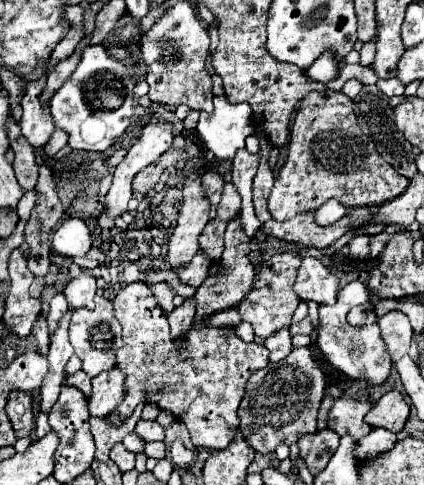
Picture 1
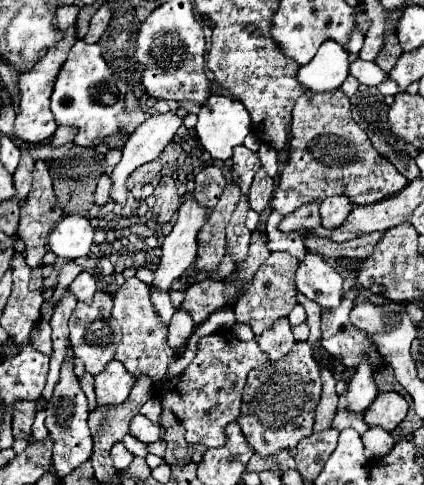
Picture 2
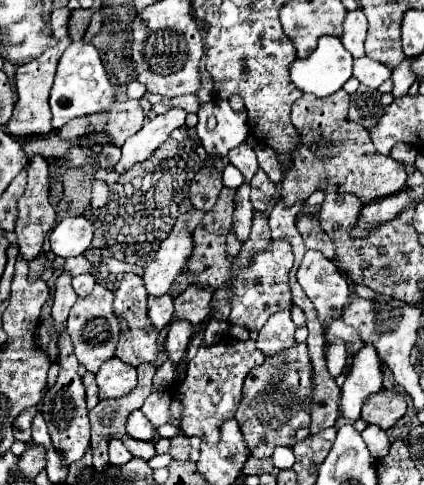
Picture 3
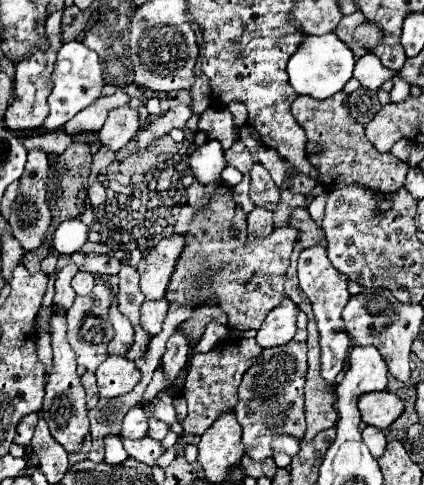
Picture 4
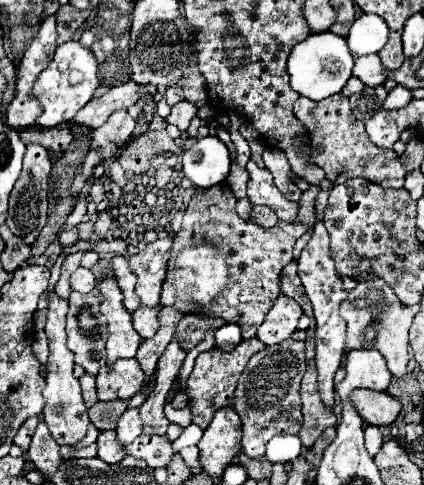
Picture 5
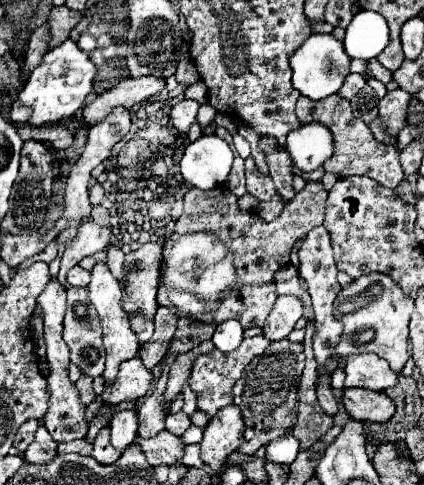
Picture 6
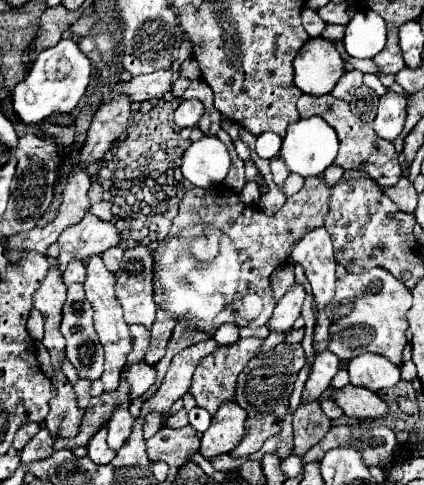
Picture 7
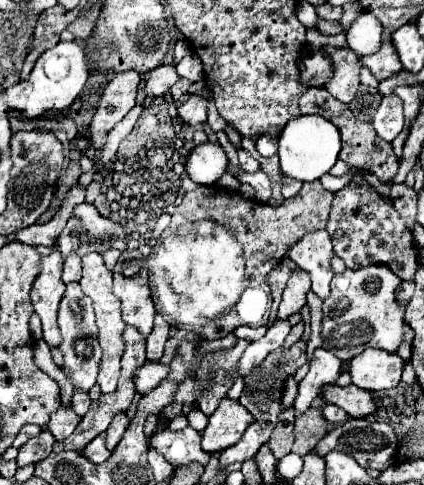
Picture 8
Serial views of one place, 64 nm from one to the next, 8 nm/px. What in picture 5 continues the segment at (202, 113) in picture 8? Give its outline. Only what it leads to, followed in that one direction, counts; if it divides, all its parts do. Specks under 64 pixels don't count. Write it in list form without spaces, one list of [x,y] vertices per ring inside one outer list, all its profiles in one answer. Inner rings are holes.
[[[182,100],[182,102],[178,102],[178,104],[172,106],[172,112],[166,118],[166,122],[174,124],[180,132],[186,132],[188,126],[190,126],[190,120],[196,116],[196,112],[198,112],[196,104],[192,104],[188,100]]]

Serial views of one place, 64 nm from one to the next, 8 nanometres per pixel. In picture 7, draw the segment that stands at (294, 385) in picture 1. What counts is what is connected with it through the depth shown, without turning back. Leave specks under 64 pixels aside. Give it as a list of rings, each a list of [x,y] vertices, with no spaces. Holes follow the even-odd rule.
[[[286,342],[278,344],[276,348],[267,352],[266,356],[248,362],[248,366],[240,372],[238,386],[236,386],[236,402],[248,412],[248,422],[246,422],[246,436],[230,452],[232,458],[246,458],[250,454],[256,454],[270,436],[280,432],[278,424],[288,410],[288,398],[292,394],[292,384],[296,380],[298,370],[304,366],[302,344],[291,345],[287,345]]]

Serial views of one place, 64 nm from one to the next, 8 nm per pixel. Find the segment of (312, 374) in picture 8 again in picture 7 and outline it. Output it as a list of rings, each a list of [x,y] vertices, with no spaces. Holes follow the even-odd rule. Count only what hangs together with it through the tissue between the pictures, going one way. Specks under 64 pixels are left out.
[[[328,350],[318,352],[316,358],[314,358],[310,376],[308,376],[304,390],[302,390],[302,404],[306,400],[320,398],[322,392],[330,388],[330,382],[336,376],[336,372],[338,372],[338,356],[328,352]]]

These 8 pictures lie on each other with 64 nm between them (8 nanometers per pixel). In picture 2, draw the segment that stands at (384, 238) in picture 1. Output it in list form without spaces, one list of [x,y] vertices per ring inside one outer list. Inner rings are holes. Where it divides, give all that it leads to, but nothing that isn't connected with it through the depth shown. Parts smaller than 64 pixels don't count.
[[[373,232],[346,242],[332,242],[330,238],[316,238],[316,234],[306,234],[304,244],[308,250],[322,254],[324,258],[351,258],[364,259],[374,251],[374,246],[382,238],[382,232]]]

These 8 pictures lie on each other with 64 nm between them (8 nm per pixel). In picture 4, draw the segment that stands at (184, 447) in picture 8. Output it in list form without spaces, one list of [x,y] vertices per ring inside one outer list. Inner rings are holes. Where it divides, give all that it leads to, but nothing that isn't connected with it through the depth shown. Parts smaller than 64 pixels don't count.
[[[144,436],[144,438],[138,438],[138,440],[122,440],[122,442],[124,442],[128,456],[132,456],[132,458],[148,464],[148,466],[156,466],[158,458],[166,452],[162,448],[162,442],[152,440],[150,436]]]

